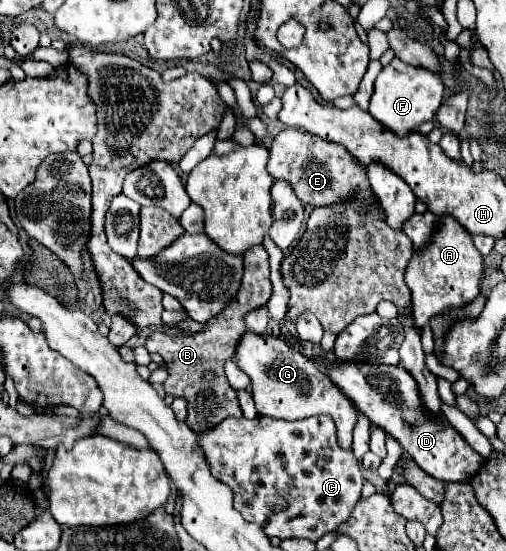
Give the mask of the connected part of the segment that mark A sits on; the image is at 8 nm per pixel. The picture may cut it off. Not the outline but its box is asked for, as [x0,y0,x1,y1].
[406,219,484,327]

